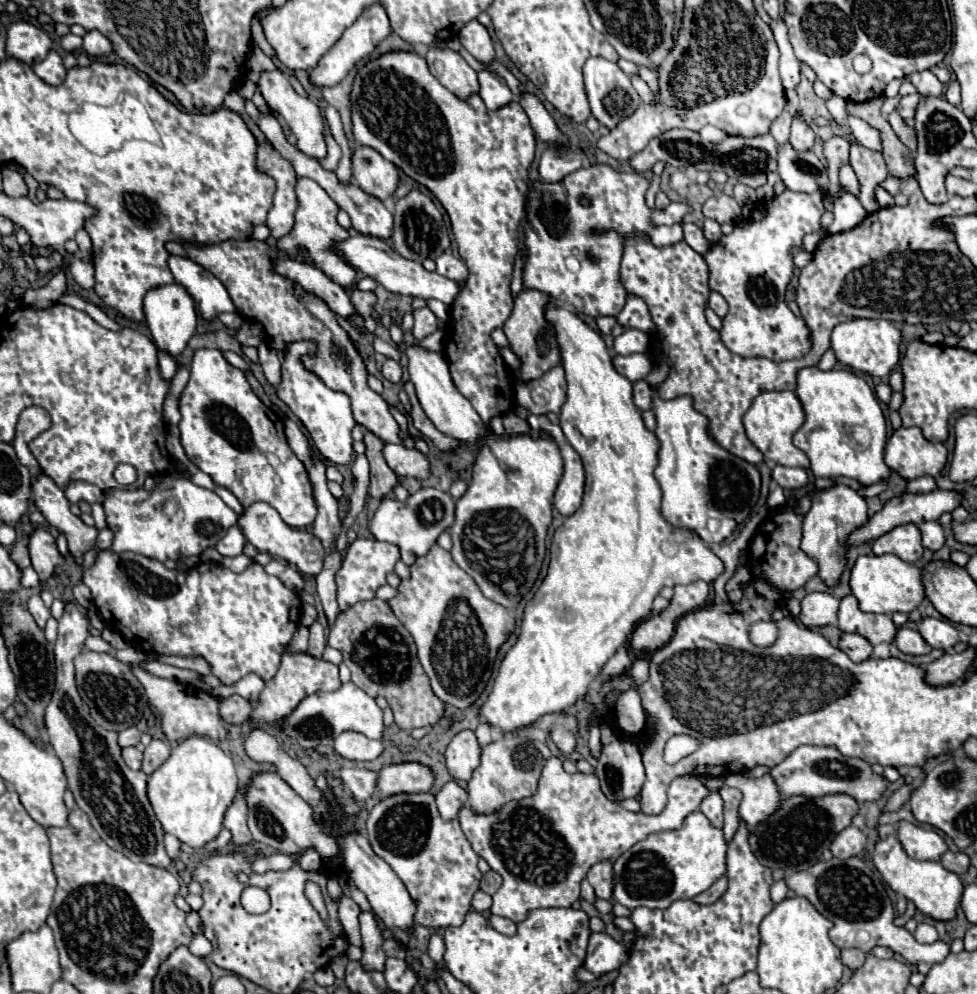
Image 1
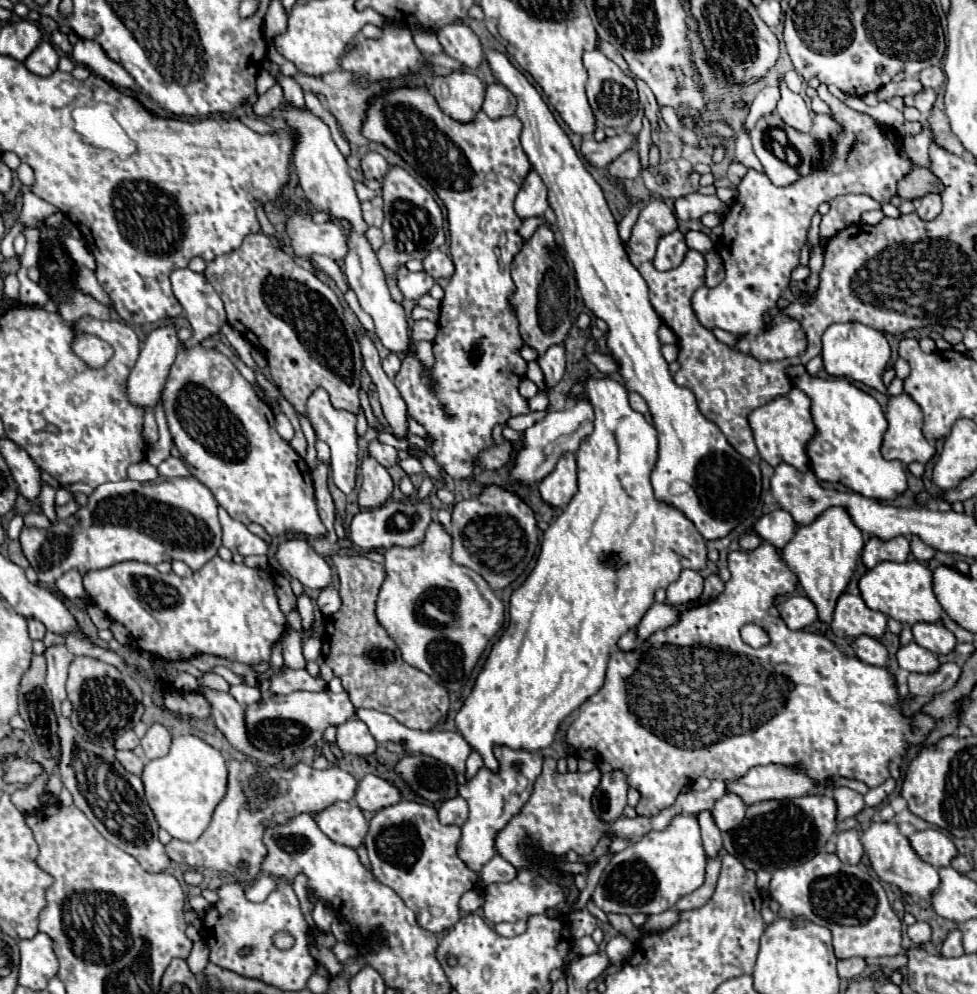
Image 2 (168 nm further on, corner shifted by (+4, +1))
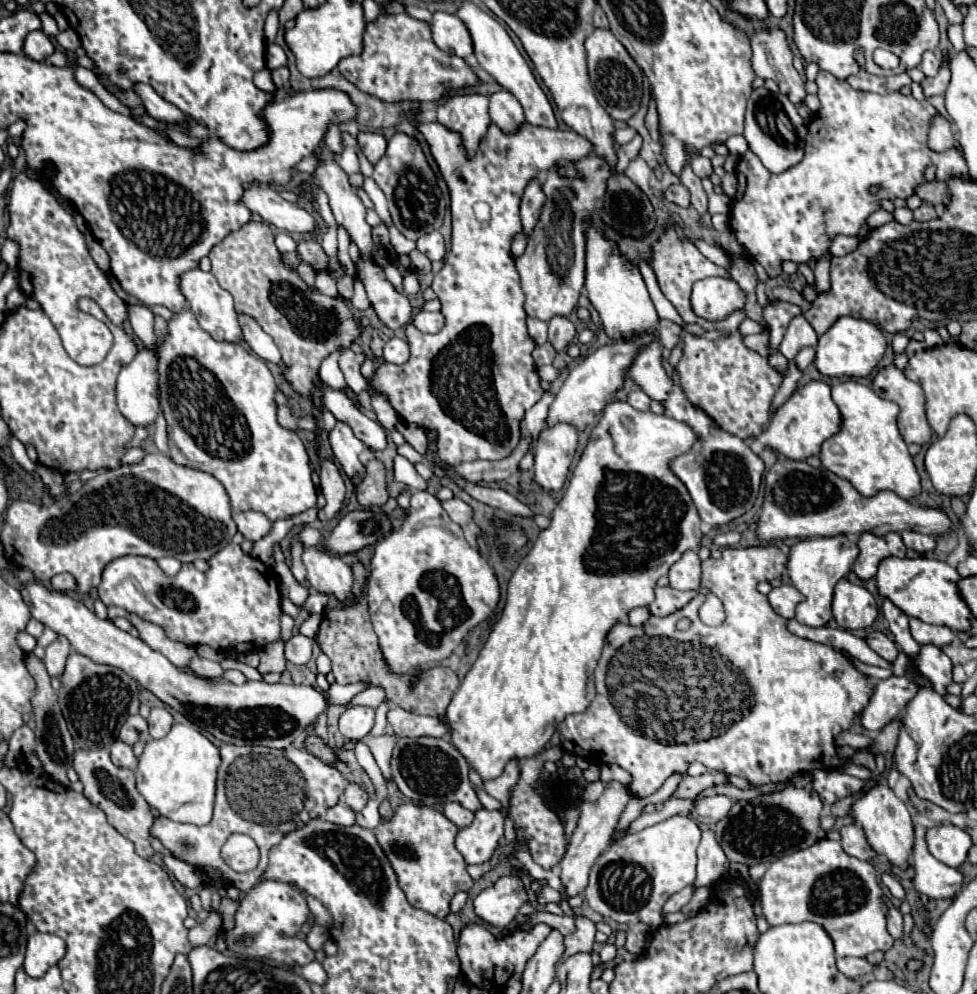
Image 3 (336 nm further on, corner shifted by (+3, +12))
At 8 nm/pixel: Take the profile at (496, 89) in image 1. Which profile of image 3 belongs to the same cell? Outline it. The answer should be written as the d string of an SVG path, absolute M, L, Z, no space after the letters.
M499 90L489 96L489 116L503 132L515 132L523 122L523 108L509 90Z

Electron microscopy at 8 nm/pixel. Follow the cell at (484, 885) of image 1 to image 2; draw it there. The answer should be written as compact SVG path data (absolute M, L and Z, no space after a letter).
M494 855L480 871L480 879L484 881L484 885L498 883L498 881L512 881L516 875L518 869L512 863L508 863L502 855Z

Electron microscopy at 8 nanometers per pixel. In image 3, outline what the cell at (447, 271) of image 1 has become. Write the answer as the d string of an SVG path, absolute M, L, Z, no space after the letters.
M435 230L431 234L425 234L417 240L417 250L423 252L429 260L437 262L437 260L443 260L445 258L445 242L443 242L443 236Z

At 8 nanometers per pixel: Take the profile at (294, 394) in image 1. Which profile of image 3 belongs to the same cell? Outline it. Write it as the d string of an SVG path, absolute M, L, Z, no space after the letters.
M337 422L337 426L329 432L329 444L331 444L335 460L339 462L341 470L349 478L353 478L355 474L363 470L363 464L359 462L359 454L363 452L365 444L353 434L349 424Z

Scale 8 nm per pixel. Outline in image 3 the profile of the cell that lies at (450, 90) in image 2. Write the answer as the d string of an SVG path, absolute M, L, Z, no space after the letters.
M453 94L437 110L437 120L463 136L469 156L475 154L479 140L491 124L487 104L489 98L485 94Z

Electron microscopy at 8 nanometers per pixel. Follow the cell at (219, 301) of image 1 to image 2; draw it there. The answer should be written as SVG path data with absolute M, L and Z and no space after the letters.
M180 269L170 275L172 293L184 307L186 319L192 327L192 343L200 343L220 333L226 323L226 313L220 295L208 279L190 269Z

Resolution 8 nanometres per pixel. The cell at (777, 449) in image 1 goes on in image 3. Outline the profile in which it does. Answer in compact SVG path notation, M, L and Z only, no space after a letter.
M809 382L803 388L795 390L791 398L773 412L769 426L759 436L759 442L783 454L785 458L807 460L811 456L819 456L823 440L839 432L839 426L841 426L841 414L835 402L831 400L829 386L825 382Z

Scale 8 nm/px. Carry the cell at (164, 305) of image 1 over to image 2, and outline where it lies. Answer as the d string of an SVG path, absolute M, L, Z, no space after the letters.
M172 323L164 325L164 327L158 327L156 331L152 331L144 345L142 345L142 351L140 351L140 357L136 361L136 365L132 367L128 379L126 379L126 397L128 401L134 405L134 407L142 407L142 409L154 409L160 401L160 393L164 389L164 383L166 383L166 377L168 377L168 371L176 359L176 351L178 351L178 337L176 337L176 327Z

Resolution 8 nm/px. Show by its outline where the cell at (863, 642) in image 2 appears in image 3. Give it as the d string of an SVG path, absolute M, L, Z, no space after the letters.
M869 632L865 640L867 640L867 644L869 644L881 658L885 658L887 662L893 662L893 660L897 658L897 654L895 654L895 644L893 644L883 632Z

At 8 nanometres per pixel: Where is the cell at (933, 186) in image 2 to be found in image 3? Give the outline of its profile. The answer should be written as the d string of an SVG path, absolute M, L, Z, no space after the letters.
M931 180L931 182L923 182L917 186L917 196L921 196L923 200L931 202L931 204L939 204L939 202L947 202L949 200L949 192L947 192L947 184L941 180Z

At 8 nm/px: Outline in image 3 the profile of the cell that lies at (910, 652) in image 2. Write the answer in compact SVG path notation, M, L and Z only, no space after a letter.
M923 644L917 652L917 656L913 656L913 666L927 680L933 682L933 686L939 694L945 694L945 686L951 684L953 662L941 652L941 648L937 648L933 644Z

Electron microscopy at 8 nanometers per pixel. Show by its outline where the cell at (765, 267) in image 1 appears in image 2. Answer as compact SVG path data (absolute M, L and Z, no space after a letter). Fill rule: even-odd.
M820 85L816 91L830 107L830 117L842 127L838 137L832 141L830 159L788 187L776 187L764 173L748 169L738 185L738 197L722 221L722 241L726 249L718 251L724 259L726 277L718 287L698 289L692 295L692 309L708 331L720 327L742 335L736 349L752 353L760 361L786 359L804 351L800 325L794 319L784 317L778 311L776 301L788 287L790 273L798 267L800 251L806 243L810 219L814 217L816 207L822 201L828 203L836 195L846 193L866 193L880 203L888 203L894 195L898 195L898 181L912 171L912 163L902 153L898 135L892 129L880 125L866 113L850 109L844 101L832 97L826 85ZM764 311L770 311L774 317L774 325L768 331L762 329Z

